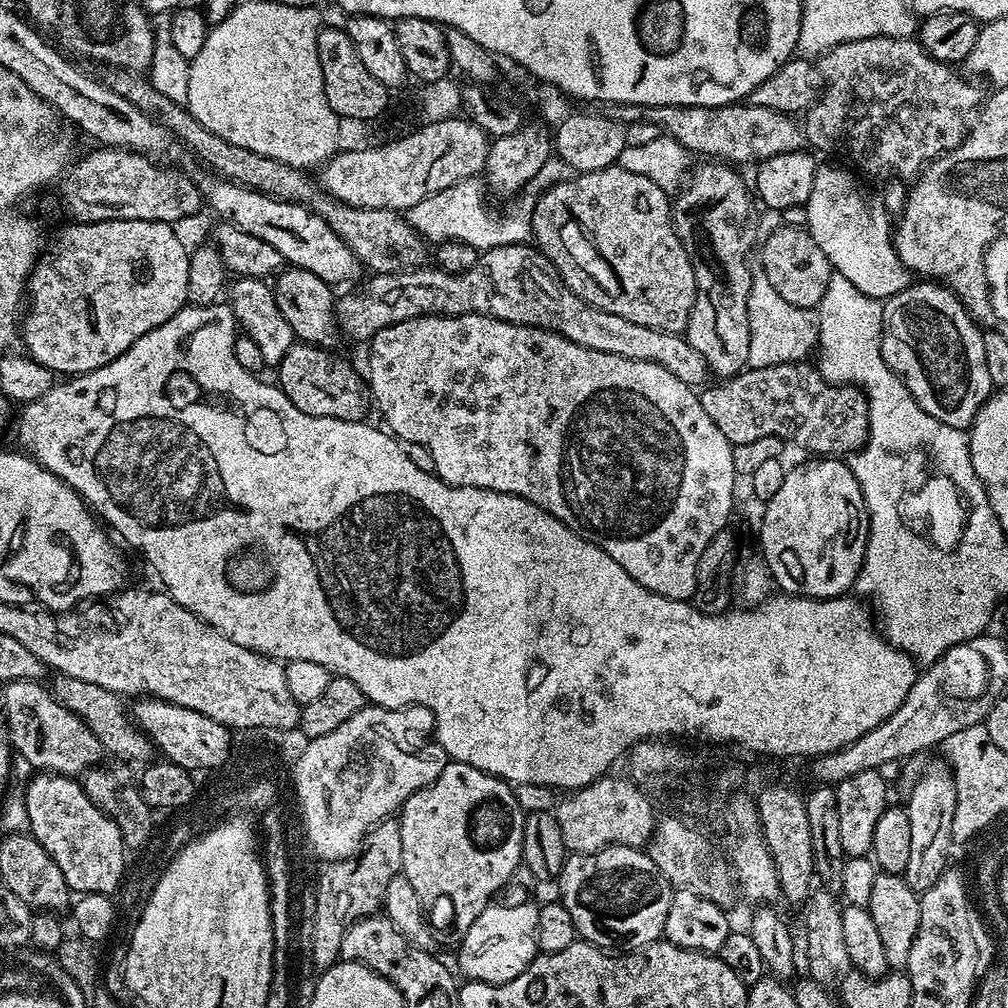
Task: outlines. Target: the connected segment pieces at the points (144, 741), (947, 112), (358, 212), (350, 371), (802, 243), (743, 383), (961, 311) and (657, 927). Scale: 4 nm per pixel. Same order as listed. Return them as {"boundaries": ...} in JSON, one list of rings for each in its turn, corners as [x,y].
{"boundaries":[[[[57,675],[55,679],[50,688],[56,700],[62,702],[71,712],[78,714],[86,721],[98,738],[101,749],[107,755],[109,752],[110,755],[121,756],[124,760],[144,760],[143,762],[153,759],[154,745],[152,741],[134,723],[129,709],[128,712],[124,709],[125,701],[117,693],[106,690],[92,682],[85,682],[69,676]]],[[[875,36],[874,38],[862,38],[861,40],[851,40],[842,42],[838,46],[828,49],[823,56],[819,57],[818,67],[822,77],[822,91],[815,104],[807,109],[806,117],[808,121],[803,121],[802,131],[804,139],[817,153],[820,152],[841,152],[844,156],[849,156],[858,167],[864,172],[869,172],[872,176],[888,176],[895,174],[900,178],[912,178],[923,169],[925,164],[931,164],[937,156],[943,156],[945,152],[956,148],[968,135],[970,121],[974,113],[981,107],[982,95],[980,96],[979,83],[965,78],[953,65],[944,64],[941,60],[936,60],[920,44],[919,39],[906,36]]],[[[319,194],[310,201],[312,211],[317,212],[323,217],[324,221],[329,224],[334,231],[350,246],[350,250],[355,253],[356,259],[366,268],[373,268],[373,273],[382,272],[403,272],[421,267],[424,260],[424,243],[425,237],[420,232],[411,227],[407,219],[401,213],[395,212],[392,208],[355,208],[349,204],[343,204],[341,200],[333,200],[327,194]]],[[[292,344],[290,350],[286,350],[286,358],[278,365],[278,387],[302,414],[363,421],[367,417],[364,415],[368,412],[368,404],[370,408],[370,389],[365,377],[350,361],[328,351],[332,350],[319,344]]],[[[807,227],[776,228],[764,240],[764,264],[762,271],[770,278],[770,286],[796,306],[813,309],[824,299],[826,286],[834,274],[834,269],[818,242]]],[[[808,362],[748,368],[717,384],[720,385],[707,410],[714,426],[718,426],[718,430],[733,441],[750,443],[767,436],[777,436],[789,445],[809,448],[812,454],[848,454],[863,448],[868,440],[868,402],[863,391],[855,386],[829,384],[820,375],[819,367],[812,365],[811,368]]],[[[936,282],[913,283],[884,304],[884,334],[880,337],[880,353],[891,372],[903,380],[910,394],[926,414],[938,418],[938,422],[955,428],[967,429],[994,391],[983,346],[984,332],[970,315],[965,303],[947,286]]],[[[611,844],[597,852],[577,852],[565,859],[558,883],[559,899],[587,943],[605,950],[635,950],[664,936],[674,885],[654,866],[647,851]]]]}

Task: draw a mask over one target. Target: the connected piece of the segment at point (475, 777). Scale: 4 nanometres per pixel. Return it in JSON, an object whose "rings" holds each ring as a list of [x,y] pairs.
{"rings":[[[455,762],[448,763],[442,770],[442,774],[438,774],[438,778],[434,782],[430,782],[422,790],[418,790],[405,802],[404,807],[398,813],[400,822],[400,833],[402,834],[402,862],[404,863],[402,874],[410,882],[410,886],[414,886],[414,890],[425,901],[431,902],[439,896],[445,896],[452,903],[452,924],[457,928],[457,933],[463,934],[464,931],[474,922],[474,918],[478,918],[478,914],[482,914],[482,910],[486,910],[493,903],[492,895],[499,893],[506,883],[515,874],[517,868],[522,864],[524,855],[524,822],[526,813],[524,807],[518,802],[516,797],[516,788],[503,776],[492,776],[488,772],[478,770],[469,764],[458,764]]]}

